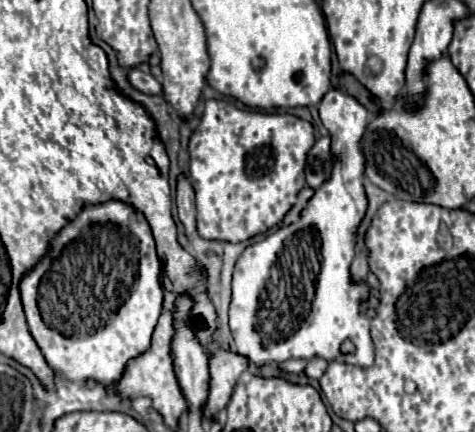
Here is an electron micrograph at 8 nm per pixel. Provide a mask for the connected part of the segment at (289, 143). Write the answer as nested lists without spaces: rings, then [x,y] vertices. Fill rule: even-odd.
[[[219,99],[205,101],[199,125],[189,137],[189,171],[197,205],[197,235],[209,241],[243,243],[281,223],[293,207],[297,193],[305,187],[305,161],[313,143],[313,125],[299,117],[243,111]]]

